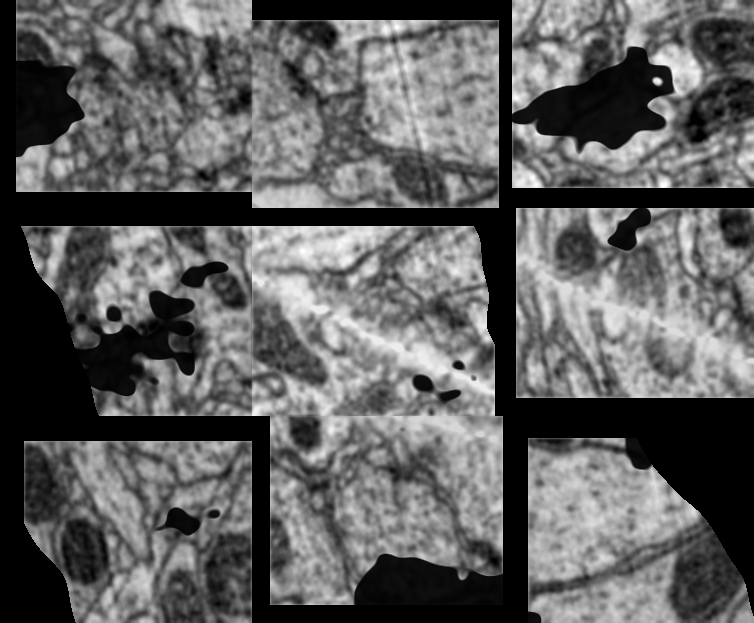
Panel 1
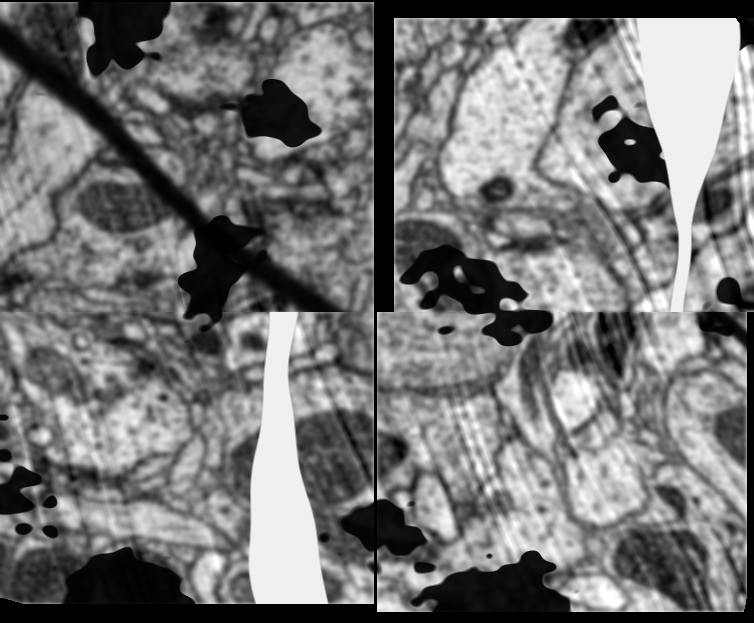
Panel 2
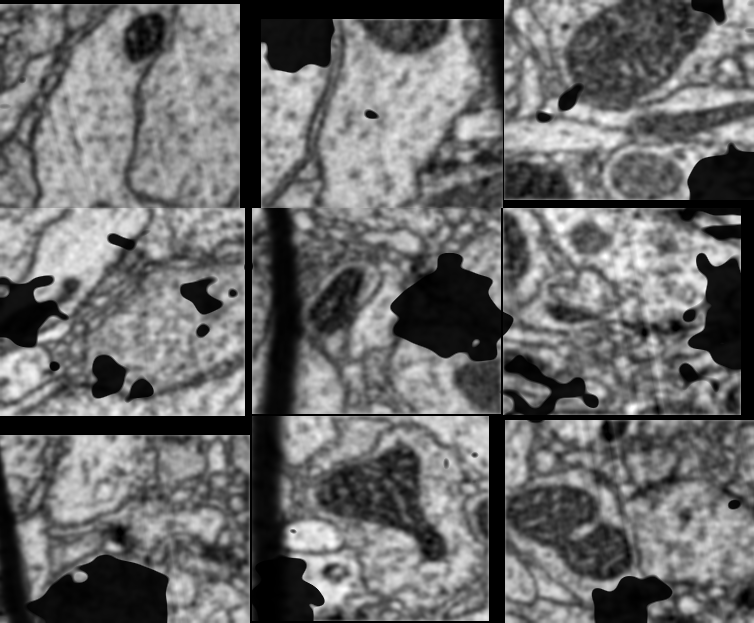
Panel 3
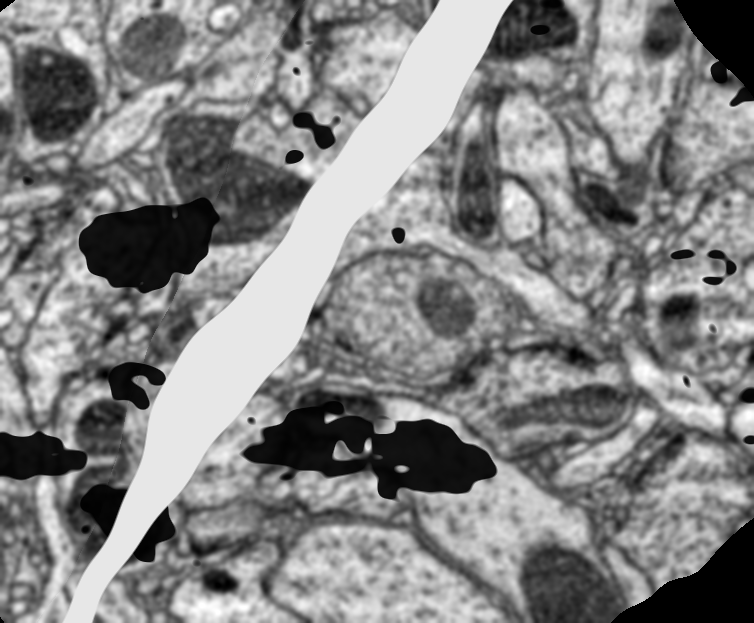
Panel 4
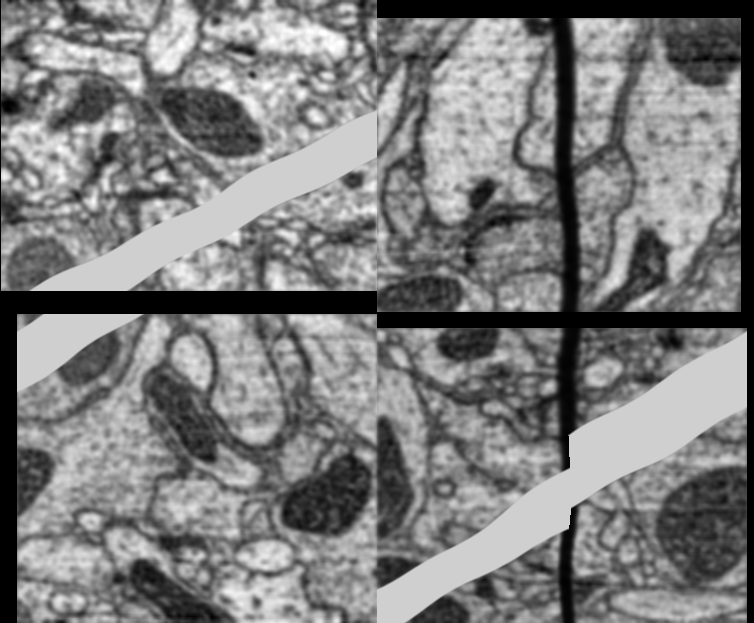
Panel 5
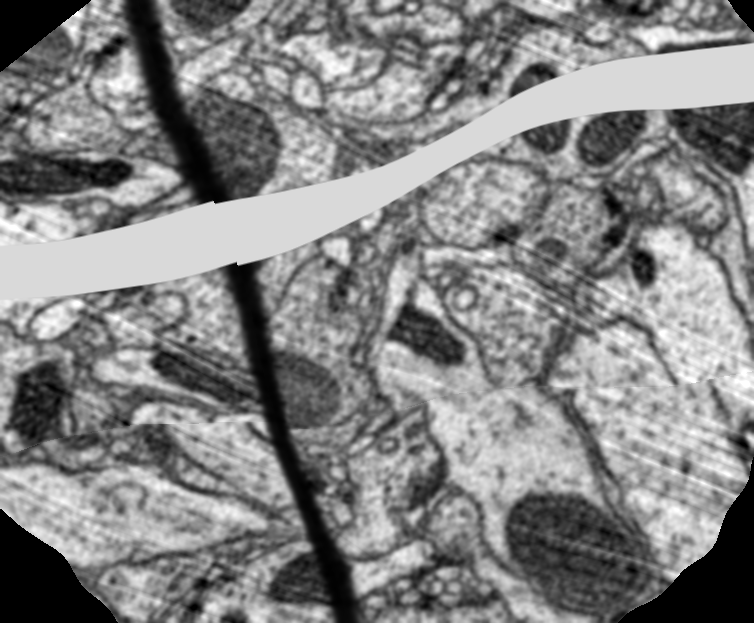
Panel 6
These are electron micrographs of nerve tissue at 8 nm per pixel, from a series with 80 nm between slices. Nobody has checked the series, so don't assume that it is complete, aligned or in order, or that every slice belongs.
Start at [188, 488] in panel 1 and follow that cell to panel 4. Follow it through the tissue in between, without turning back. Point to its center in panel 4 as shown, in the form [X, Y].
[139, 190]

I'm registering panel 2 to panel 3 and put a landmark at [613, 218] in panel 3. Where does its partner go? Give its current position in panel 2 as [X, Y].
[78, 353]

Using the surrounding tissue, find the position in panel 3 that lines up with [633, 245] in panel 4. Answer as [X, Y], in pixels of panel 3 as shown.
[343, 251]

